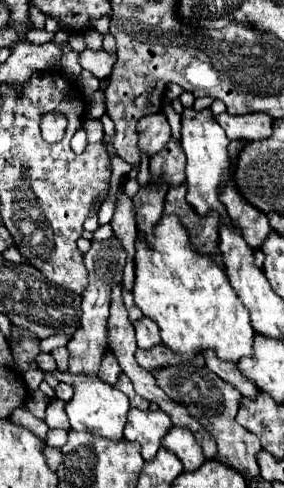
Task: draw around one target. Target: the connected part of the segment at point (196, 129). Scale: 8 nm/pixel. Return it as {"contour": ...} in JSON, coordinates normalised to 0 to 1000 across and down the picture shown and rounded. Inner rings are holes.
{"contour":[[[644,221],[637,234],[637,299],[658,316],[658,414],[687,426],[694,439],[729,439],[743,430],[764,430],[778,451],[799,451],[792,422],[771,414],[771,377],[799,369],[799,299],[806,283],[792,279],[792,266],[764,254],[750,230],[736,221],[687,225],[687,221]]]}

